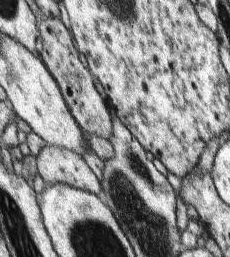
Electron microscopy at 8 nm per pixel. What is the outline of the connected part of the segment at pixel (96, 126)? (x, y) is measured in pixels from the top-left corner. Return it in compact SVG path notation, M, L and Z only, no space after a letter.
M44 17L42 21L39 21L39 25L40 36L43 40L43 50L39 56L57 79L65 100L71 107L73 116L88 136L97 135L111 139L114 133L114 120L111 119L109 106L107 106L105 98L97 92L95 82L93 82L94 74L86 64L69 28L59 18L53 17Z

